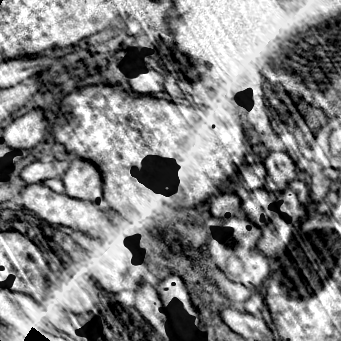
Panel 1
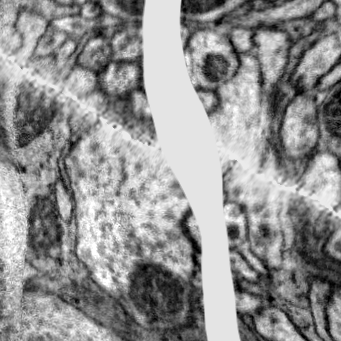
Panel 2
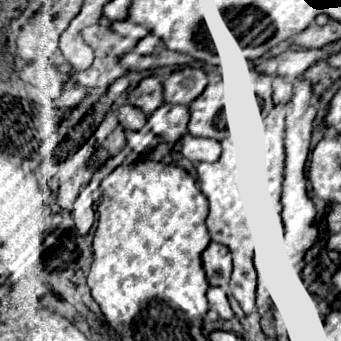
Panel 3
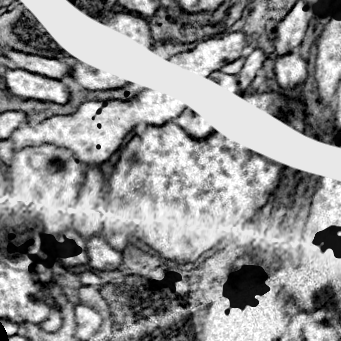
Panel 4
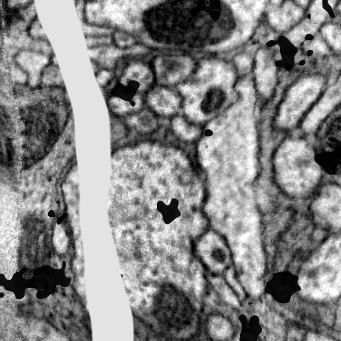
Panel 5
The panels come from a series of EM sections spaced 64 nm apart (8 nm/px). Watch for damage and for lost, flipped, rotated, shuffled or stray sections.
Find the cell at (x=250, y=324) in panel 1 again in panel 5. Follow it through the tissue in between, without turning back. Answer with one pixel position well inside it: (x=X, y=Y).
(x=265, y=71)

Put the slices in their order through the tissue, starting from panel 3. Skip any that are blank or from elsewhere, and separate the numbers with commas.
3, 2, 5, 4, 1

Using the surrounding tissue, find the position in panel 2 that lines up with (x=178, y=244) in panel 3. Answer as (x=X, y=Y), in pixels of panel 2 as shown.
(x=152, y=213)

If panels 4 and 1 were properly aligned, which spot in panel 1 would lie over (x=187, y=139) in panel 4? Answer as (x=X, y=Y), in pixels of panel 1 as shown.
(x=106, y=179)

